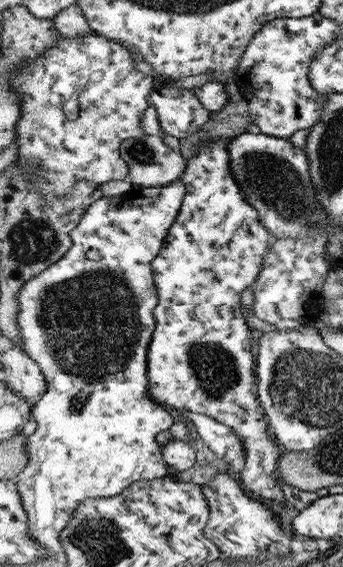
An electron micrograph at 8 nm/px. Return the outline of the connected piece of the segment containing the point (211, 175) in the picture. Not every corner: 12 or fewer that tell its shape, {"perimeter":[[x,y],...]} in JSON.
{"perimeter":[[207,143],[154,262],[152,397],[241,438],[287,505],[241,297],[271,234]]}

